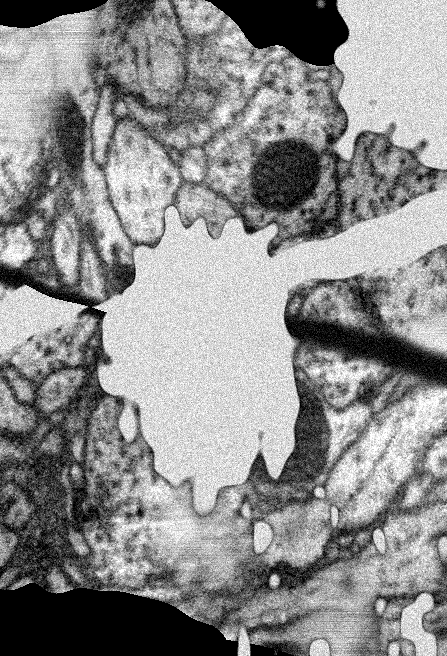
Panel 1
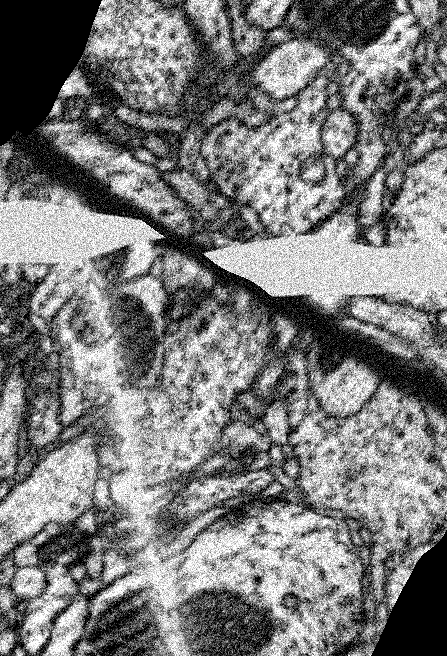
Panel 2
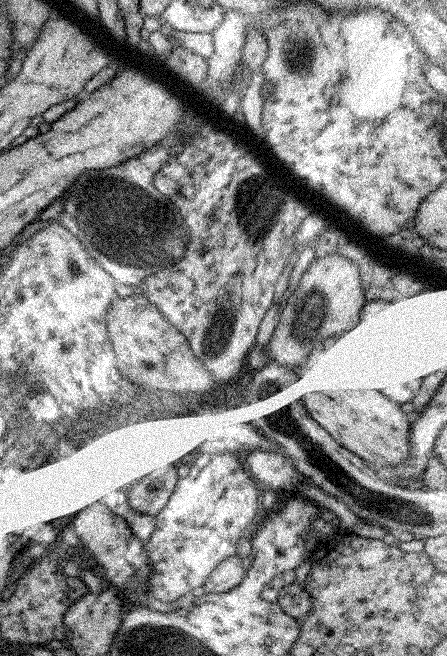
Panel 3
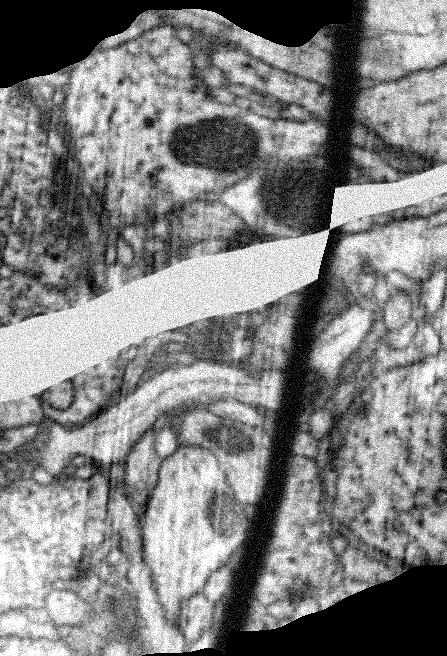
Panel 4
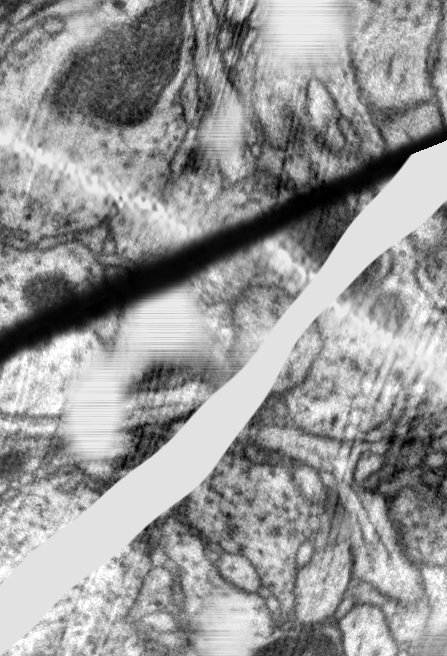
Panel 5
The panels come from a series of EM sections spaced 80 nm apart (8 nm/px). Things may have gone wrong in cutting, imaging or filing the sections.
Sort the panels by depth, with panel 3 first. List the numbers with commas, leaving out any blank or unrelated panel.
3, 1, 5, 2, 4

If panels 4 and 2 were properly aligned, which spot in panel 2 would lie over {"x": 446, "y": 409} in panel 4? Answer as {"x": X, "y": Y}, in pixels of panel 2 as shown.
{"x": 202, "y": 592}

